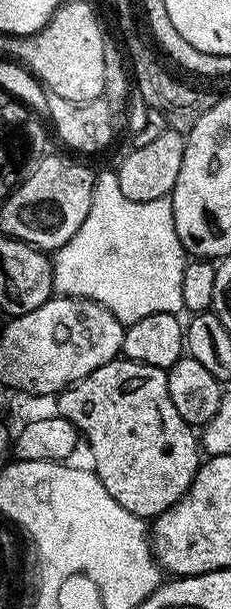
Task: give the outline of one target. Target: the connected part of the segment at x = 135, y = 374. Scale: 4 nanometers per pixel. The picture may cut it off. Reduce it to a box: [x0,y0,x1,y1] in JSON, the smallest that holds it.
[56,359,197,519]

